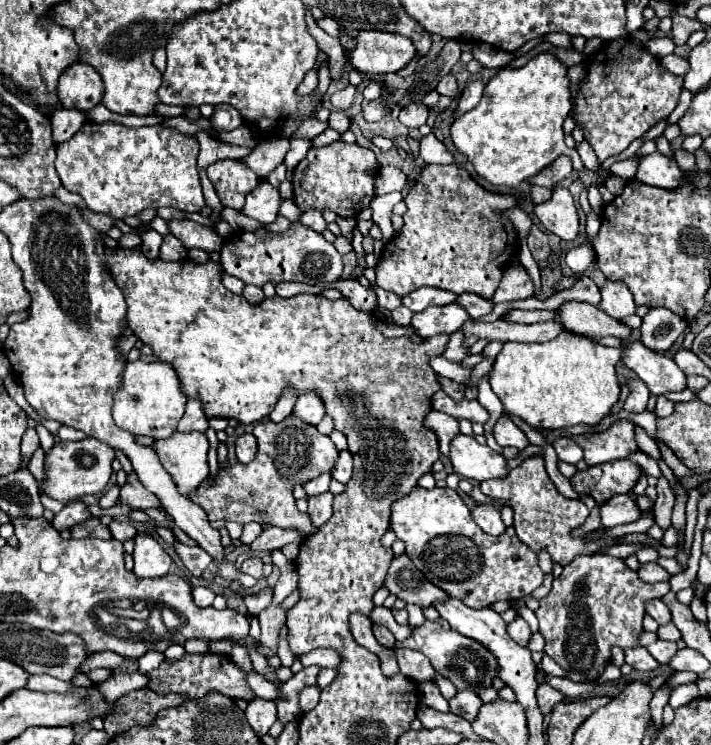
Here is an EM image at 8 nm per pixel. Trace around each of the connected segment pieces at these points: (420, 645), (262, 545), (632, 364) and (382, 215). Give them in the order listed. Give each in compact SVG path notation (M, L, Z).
M427 620L423 626L417 626L413 630L413 634L407 640L401 642L401 646L411 648L411 650L419 650L421 654L425 654L429 658L429 662L433 664L437 674L441 674L445 678L451 678L451 682L459 690L465 690L467 682L451 670L451 658L457 654L459 648L481 646L481 644L467 638L467 636L457 634L443 620L439 620L439 622L429 622Z
M267 528L261 532L261 536L251 544L253 548L261 550L261 552L271 552L275 548L283 548L285 544L295 542L301 544L303 542L303 534L299 534L297 530L283 530L283 528Z
M641 342L625 346L623 362L647 384L651 394L671 394L687 390L687 376L679 366L657 352L651 352Z
M395 191L382 197L375 197L370 204L373 211L372 220L379 226L383 242L389 242L396 235L391 223L391 214L393 207L402 200L402 194Z

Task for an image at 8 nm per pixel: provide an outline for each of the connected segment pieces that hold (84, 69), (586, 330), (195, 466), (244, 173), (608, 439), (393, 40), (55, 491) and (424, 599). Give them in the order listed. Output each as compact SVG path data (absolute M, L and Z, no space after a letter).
M75 62L61 74L57 84L57 96L61 108L77 108L81 112L89 112L101 102L103 82L91 66Z
M565 302L559 308L561 312L561 324L565 330L571 330L581 336L589 336L593 340L601 336L615 336L619 340L629 340L633 328L627 324L609 318L605 312L601 312L597 306L585 304L585 302Z
M175 432L155 442L155 452L163 468L171 474L179 494L187 498L209 476L207 450L209 442L201 432Z
M239 160L215 162L207 168L207 176L217 190L221 204L235 210L241 210L247 192L259 184L257 174L245 168Z
M617 420L605 432L579 434L579 436L571 436L571 440L575 440L583 448L585 462L589 466L627 458L629 454L635 454L639 450L633 438L631 420Z
M359 32L355 48L345 52L349 64L365 74L399 72L415 56L415 46L409 38L389 32Z
M85 438L81 442L57 442L45 454L45 478L39 482L39 488L61 504L69 504L87 494L99 494L111 478L113 458L113 448L95 438Z
M407 554L391 562L391 568L385 578L385 586L397 598L405 600L407 604L417 604L421 608L435 606L437 602L443 602L449 598L445 590L439 590L429 580L421 580L421 574L417 576L417 568L407 558Z

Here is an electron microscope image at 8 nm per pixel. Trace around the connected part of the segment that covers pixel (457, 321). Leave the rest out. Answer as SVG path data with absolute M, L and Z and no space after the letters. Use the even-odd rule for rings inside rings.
M447 304L441 308L427 308L423 312L415 312L411 320L411 326L415 334L419 334L423 340L439 334L451 334L461 328L461 324L467 320L467 312L459 304Z

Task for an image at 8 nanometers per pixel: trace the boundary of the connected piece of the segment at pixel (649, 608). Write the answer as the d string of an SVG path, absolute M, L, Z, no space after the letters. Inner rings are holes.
M651 600L651 602L645 602L645 612L655 618L659 624L669 624L671 622L671 610L663 604L663 600Z

